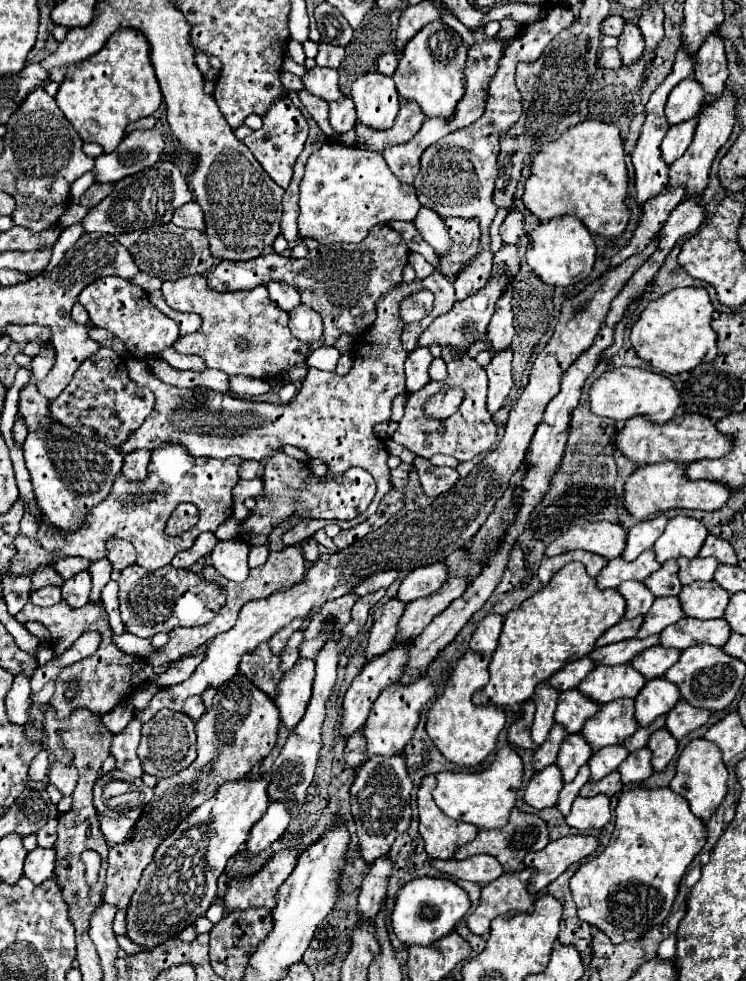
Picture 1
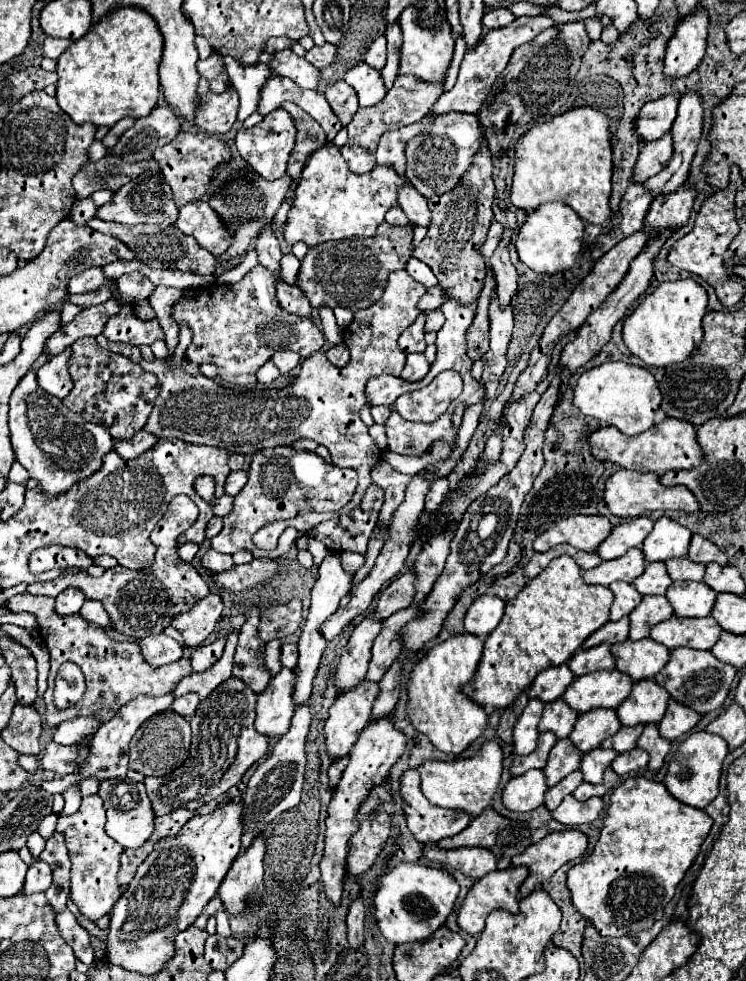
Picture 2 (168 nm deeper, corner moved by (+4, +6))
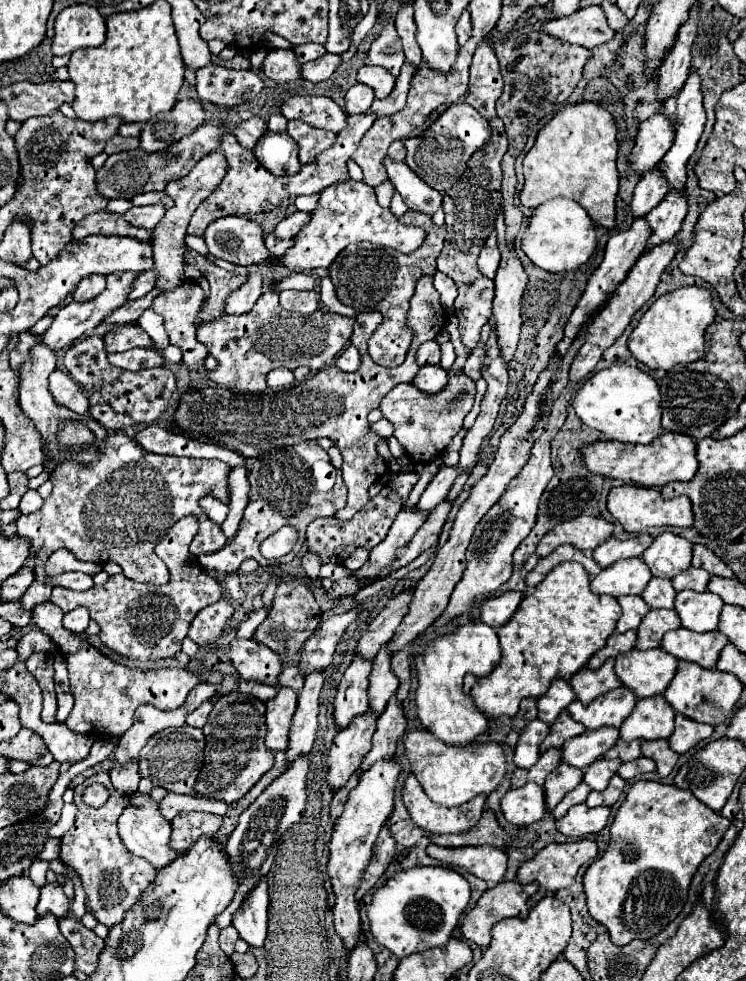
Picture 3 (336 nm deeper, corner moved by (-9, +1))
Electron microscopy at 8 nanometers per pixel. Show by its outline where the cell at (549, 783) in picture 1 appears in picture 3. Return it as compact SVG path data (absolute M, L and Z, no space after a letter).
M536 784L512 788L500 800L500 808L504 818L516 826L538 822L546 814L544 790Z

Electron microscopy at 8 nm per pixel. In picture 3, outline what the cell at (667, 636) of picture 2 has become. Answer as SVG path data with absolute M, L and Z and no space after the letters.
M674 630L668 632L660 648L668 654L672 654L676 660L688 660L702 668L714 668L716 660L720 656L720 650L728 644L724 634L720 632L708 632L708 634L696 634L690 630Z

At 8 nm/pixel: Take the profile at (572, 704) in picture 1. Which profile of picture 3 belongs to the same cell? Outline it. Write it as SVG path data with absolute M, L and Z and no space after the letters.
M564 710L556 722L550 726L550 732L548 736L544 738L544 742L540 744L540 750L546 752L548 748L562 748L562 744L568 740L568 738L574 738L578 734L582 734L586 728L582 728L578 722L572 720L572 716Z

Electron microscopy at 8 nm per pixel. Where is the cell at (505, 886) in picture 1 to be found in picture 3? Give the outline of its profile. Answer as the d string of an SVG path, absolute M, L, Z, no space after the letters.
M516 880L512 882L500 882L496 884L492 890L486 890L482 894L482 898L476 902L476 906L464 916L464 922L462 922L462 934L466 940L478 944L482 950L490 944L490 928L500 922L500 920L506 920L506 918L526 918L528 916L528 904L526 900L538 890L536 884L520 884Z

